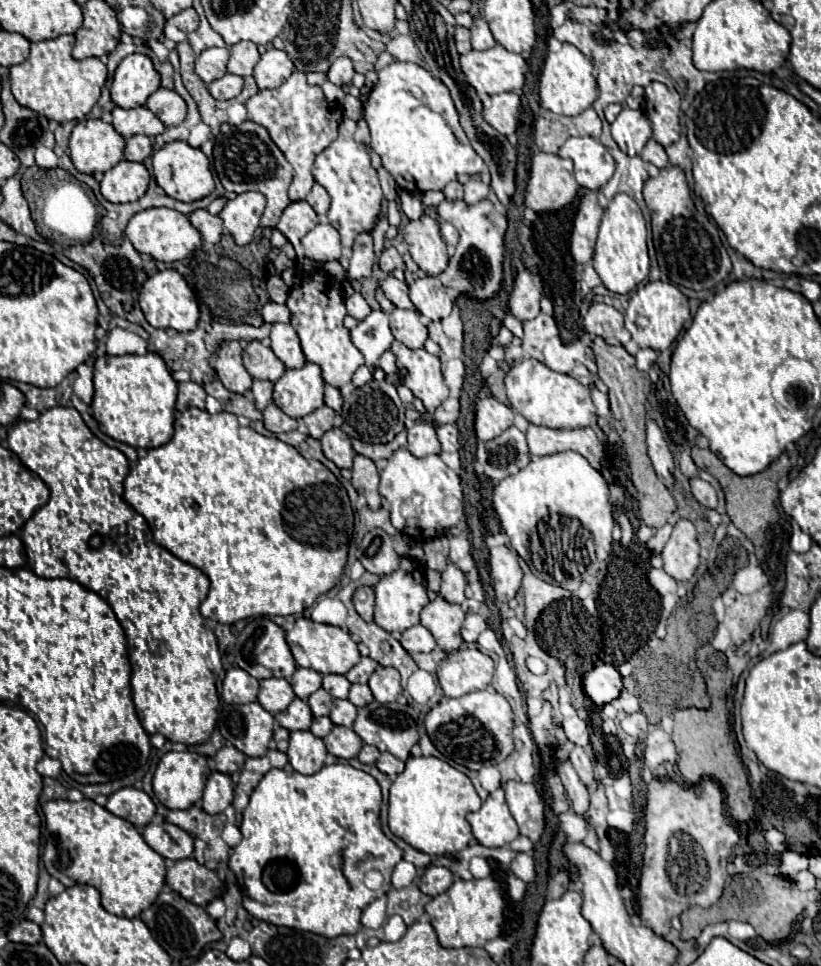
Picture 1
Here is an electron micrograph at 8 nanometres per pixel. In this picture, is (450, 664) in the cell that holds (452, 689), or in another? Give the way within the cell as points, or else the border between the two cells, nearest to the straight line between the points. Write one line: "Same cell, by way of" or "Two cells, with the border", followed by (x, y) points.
Same cell, by way of (455, 677)

